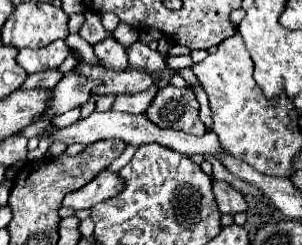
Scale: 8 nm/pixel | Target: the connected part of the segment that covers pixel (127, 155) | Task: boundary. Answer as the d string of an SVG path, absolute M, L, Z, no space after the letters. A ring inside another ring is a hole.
M126 145L124 153L122 153L122 155L120 155L112 165L110 165L110 171L116 171L116 173L118 173L118 171L120 171L120 169L122 169L130 159L132 159L134 151L136 151L136 147L134 147L134 145Z

